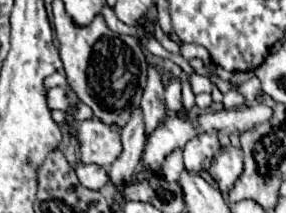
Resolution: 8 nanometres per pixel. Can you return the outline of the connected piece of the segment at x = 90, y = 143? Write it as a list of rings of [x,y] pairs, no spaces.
[[[97,119],[79,123],[75,139],[79,149],[79,163],[95,163],[109,167],[121,153],[121,137],[115,125],[105,125]]]

